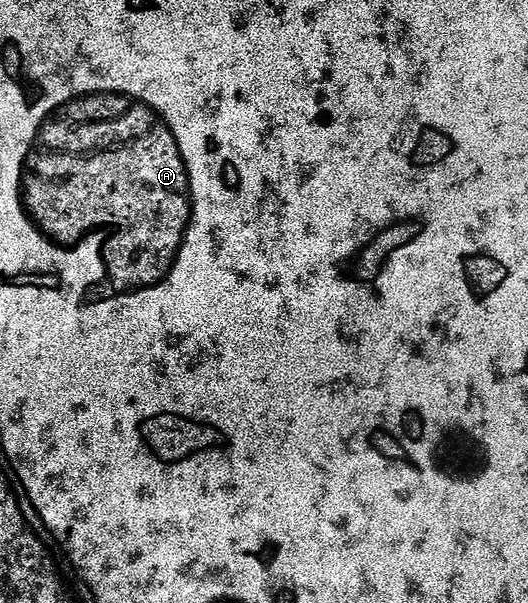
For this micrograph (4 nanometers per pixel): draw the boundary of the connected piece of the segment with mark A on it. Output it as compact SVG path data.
M70 89L66 101L58 101L42 113L42 121L34 125L34 137L18 161L18 209L46 245L54 245L62 253L82 249L82 245L98 249L98 281L86 285L90 289L86 301L90 301L90 309L98 309L106 301L138 297L138 293L162 289L170 281L170 273L186 249L190 225L194 225L194 177L190 177L182 141L162 109L154 109L150 101L122 93L122 89Z

